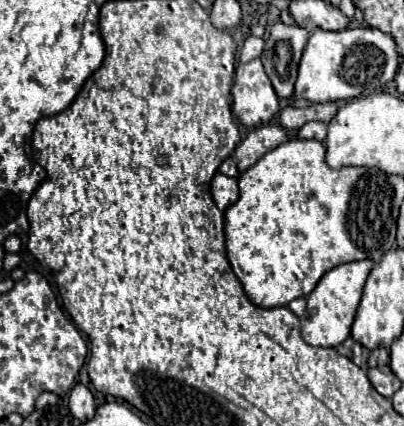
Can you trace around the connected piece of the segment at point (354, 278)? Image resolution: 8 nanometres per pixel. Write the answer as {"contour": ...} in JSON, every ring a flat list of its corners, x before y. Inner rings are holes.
{"contour":[[371,259,343,263,343,265,337,265,335,269,327,271,321,277,319,285,307,297,307,311,301,317,301,335,309,345,337,347,349,337,353,317,355,317,357,305,361,301,361,291,363,291,365,279,369,277,373,265,375,265,375,261,371,261]]}

